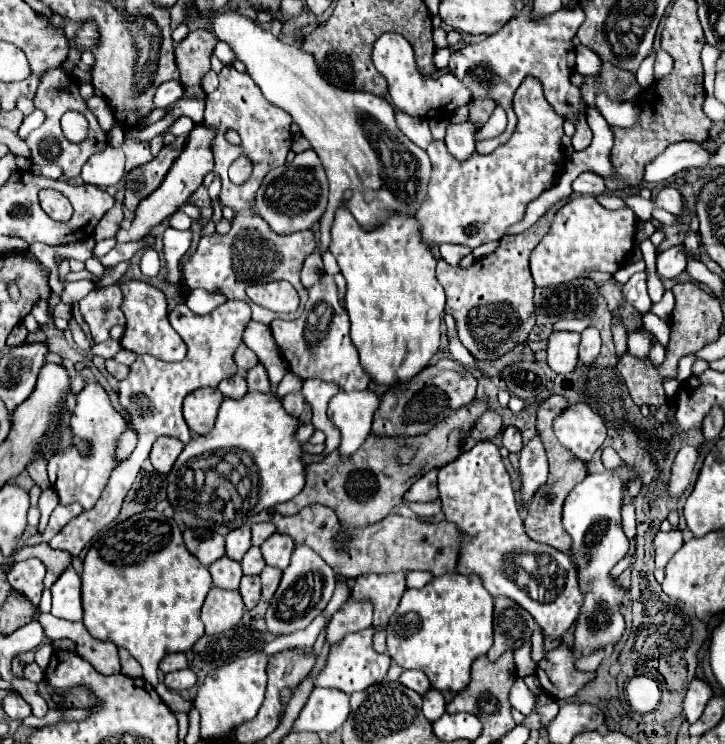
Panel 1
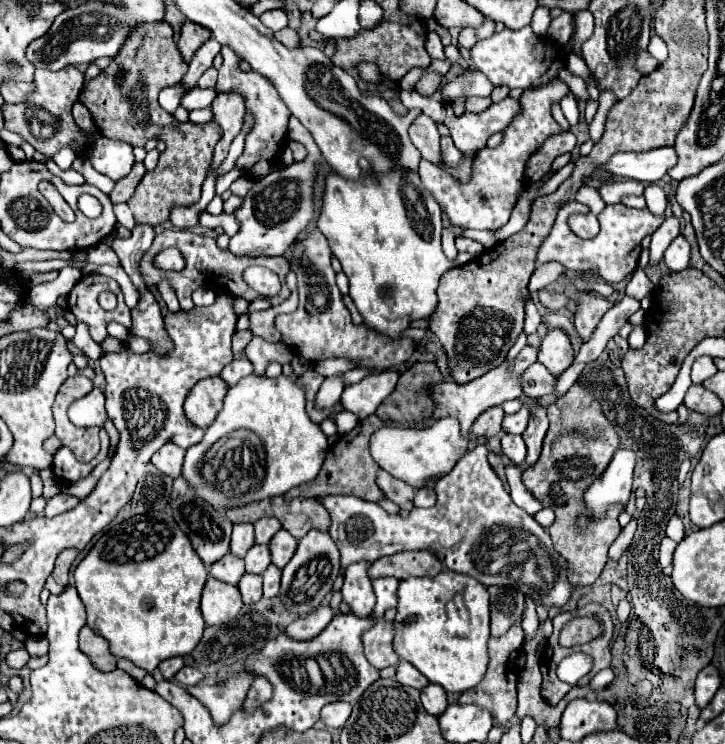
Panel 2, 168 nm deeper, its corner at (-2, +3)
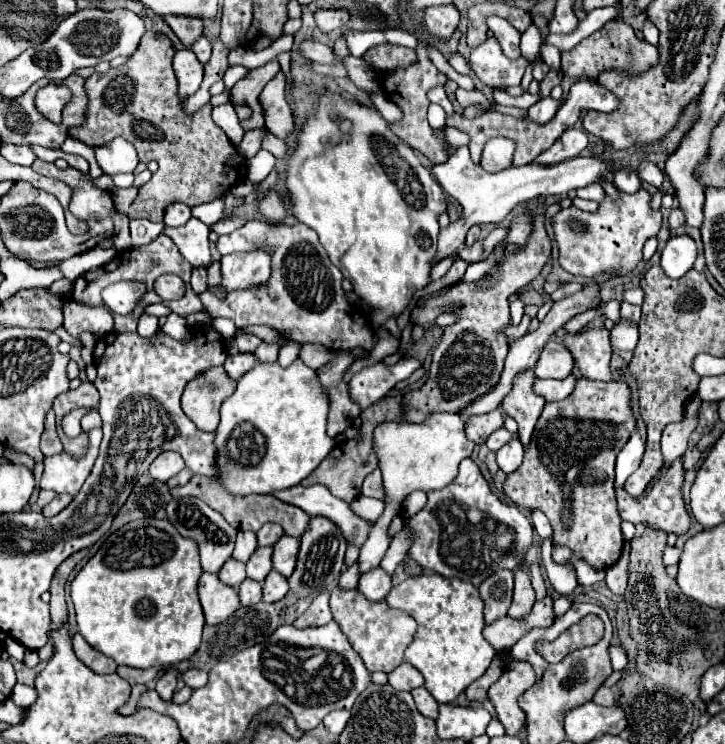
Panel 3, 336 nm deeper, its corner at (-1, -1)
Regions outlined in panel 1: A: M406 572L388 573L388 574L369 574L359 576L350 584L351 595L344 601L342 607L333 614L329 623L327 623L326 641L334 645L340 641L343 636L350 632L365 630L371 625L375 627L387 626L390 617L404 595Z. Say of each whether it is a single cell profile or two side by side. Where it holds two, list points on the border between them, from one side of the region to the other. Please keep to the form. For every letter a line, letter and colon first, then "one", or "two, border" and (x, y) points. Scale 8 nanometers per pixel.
A: two, border (350, 595), (358, 600), (366, 598), (370, 601), (373, 624)

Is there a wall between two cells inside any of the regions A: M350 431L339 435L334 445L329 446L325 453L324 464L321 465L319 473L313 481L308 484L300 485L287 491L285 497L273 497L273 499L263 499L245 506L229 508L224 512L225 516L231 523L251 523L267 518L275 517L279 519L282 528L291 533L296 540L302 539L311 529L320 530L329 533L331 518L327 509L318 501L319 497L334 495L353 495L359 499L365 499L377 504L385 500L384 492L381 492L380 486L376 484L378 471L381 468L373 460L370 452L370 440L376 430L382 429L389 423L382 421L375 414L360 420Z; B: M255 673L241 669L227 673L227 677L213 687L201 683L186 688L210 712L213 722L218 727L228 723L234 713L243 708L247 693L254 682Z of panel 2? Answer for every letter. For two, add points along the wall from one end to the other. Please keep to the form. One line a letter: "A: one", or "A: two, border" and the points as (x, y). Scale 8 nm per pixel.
A: two, border (284, 497), (287, 501), (299, 497), (317, 498)
B: one

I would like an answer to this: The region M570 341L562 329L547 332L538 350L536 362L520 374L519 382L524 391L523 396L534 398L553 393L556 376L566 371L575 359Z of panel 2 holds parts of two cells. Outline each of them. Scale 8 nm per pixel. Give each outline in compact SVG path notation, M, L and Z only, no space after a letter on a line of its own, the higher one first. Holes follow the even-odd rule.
M552 329L544 336L537 354L537 361L552 375L566 371L574 362L571 339L562 329Z
M536 360L520 374L519 382L522 391L524 391L523 396L528 395L530 398L541 397L553 393L556 376L548 372L548 369L545 369L545 366Z

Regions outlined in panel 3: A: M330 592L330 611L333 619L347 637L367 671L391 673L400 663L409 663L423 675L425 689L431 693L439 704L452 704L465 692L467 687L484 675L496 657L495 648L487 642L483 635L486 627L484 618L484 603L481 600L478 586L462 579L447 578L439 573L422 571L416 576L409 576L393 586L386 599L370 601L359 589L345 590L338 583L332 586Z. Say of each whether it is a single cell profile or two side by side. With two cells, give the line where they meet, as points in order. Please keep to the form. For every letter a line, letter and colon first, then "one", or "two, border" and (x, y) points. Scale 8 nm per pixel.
A: two, border (386, 599), (393, 608), (405, 611), (417, 625), (413, 639), (404, 650), (404, 661)

